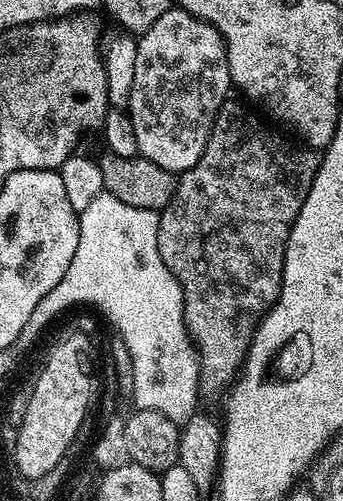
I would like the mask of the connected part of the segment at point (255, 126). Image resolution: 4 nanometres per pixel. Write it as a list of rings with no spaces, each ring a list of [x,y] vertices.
[[[226,101],[221,105],[202,157],[189,171],[183,172],[177,178],[174,197],[164,206],[163,211],[159,212],[158,221],[158,253],[166,269],[174,273],[184,294],[184,323],[188,327],[188,334],[192,336],[192,342],[196,344],[196,354],[200,356],[200,390],[205,396],[212,395],[215,391],[223,392],[235,380],[240,366],[244,363],[248,346],[252,343],[257,323],[278,297],[284,272],[284,246],[288,243],[294,221],[310,193],[310,185],[318,173],[321,161],[321,156],[313,148],[307,145],[295,147],[294,144],[287,143],[282,136],[275,135],[258,116],[251,115],[242,104],[232,102]]]

